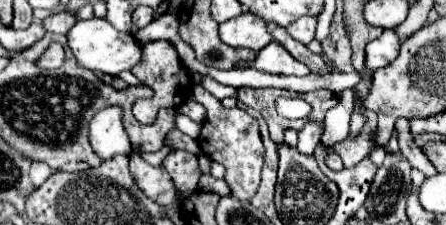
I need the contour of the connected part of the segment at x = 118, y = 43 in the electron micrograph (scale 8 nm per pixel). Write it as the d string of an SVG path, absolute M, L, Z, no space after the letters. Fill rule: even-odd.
M91 18L91 20L79 20L67 34L69 46L77 58L77 62L83 68L99 70L109 76L117 76L123 70L131 70L141 60L141 44L135 40L133 34L119 32L113 28L105 18Z

